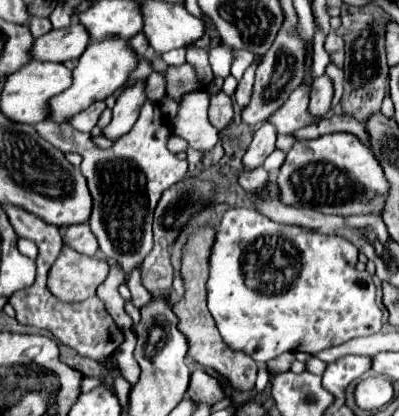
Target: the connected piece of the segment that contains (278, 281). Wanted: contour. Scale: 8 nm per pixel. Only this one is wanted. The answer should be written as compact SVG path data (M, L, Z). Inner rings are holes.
M231 208L223 214L223 220L219 224L219 232L215 236L215 244L213 244L213 252L209 258L211 264L211 274L209 274L209 282L207 282L207 292L209 292L209 312L217 322L217 328L223 336L223 340L227 342L229 348L233 350L241 350L245 354L249 354L255 362L259 364L267 364L271 358L283 354L283 352L303 352L303 354L311 354L317 356L321 350L331 348L331 346L339 346L351 338L359 338L359 336L371 336L377 334L381 330L381 310L375 304L375 284L371 280L371 276L363 276L361 272L355 270L357 260L351 258L355 254L341 254L341 250L317 250L317 232L301 228L301 226L289 226L289 224L279 224L269 220L267 216L263 216L257 210L249 210L249 208Z

